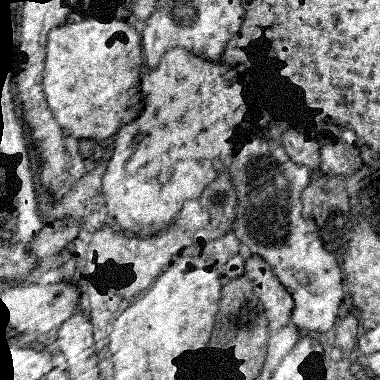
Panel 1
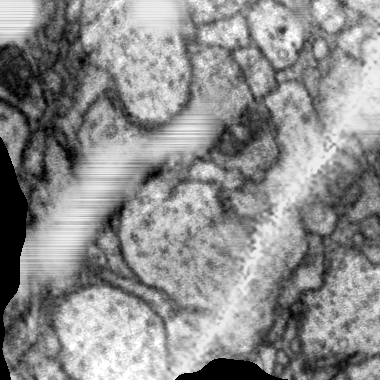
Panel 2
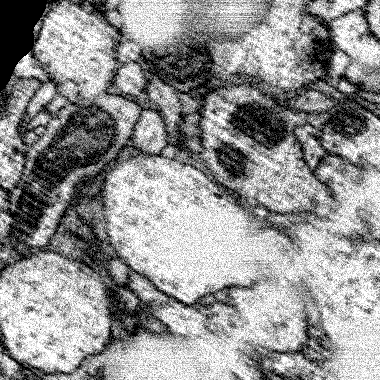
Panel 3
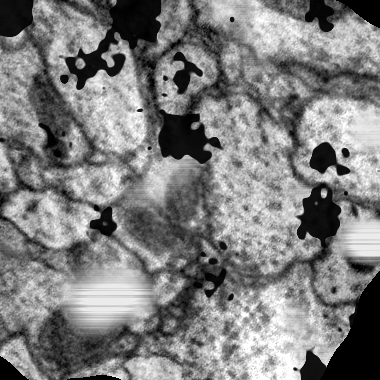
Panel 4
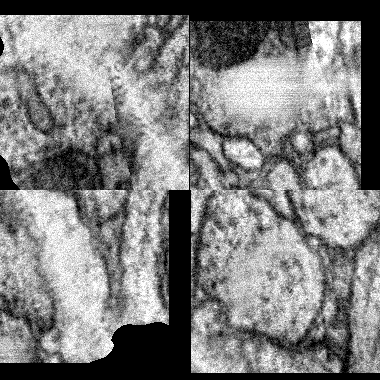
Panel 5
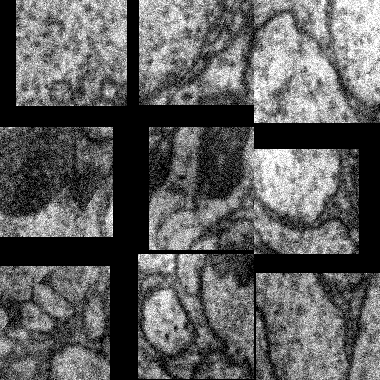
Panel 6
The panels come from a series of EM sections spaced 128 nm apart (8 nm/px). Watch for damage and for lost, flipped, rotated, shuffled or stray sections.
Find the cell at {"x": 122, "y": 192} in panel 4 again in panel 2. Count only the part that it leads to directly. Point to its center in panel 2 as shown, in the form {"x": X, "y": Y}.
{"x": 257, "y": 71}

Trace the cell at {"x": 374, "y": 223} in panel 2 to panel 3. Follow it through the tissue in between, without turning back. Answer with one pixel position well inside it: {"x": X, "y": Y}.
{"x": 130, "y": 51}

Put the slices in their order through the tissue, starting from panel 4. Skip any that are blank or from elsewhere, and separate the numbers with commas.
4, 1, 6, 5, 2, 3

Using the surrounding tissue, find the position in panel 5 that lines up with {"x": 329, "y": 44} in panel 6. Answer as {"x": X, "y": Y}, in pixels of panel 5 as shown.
{"x": 286, "y": 191}

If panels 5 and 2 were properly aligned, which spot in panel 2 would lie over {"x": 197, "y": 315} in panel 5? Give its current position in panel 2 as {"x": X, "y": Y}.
{"x": 233, "y": 193}

